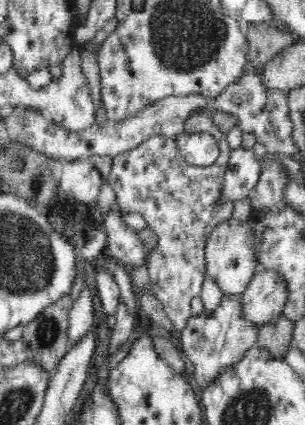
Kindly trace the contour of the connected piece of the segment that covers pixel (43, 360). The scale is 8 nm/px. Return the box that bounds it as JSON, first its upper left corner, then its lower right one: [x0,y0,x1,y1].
[21,292,73,371]

